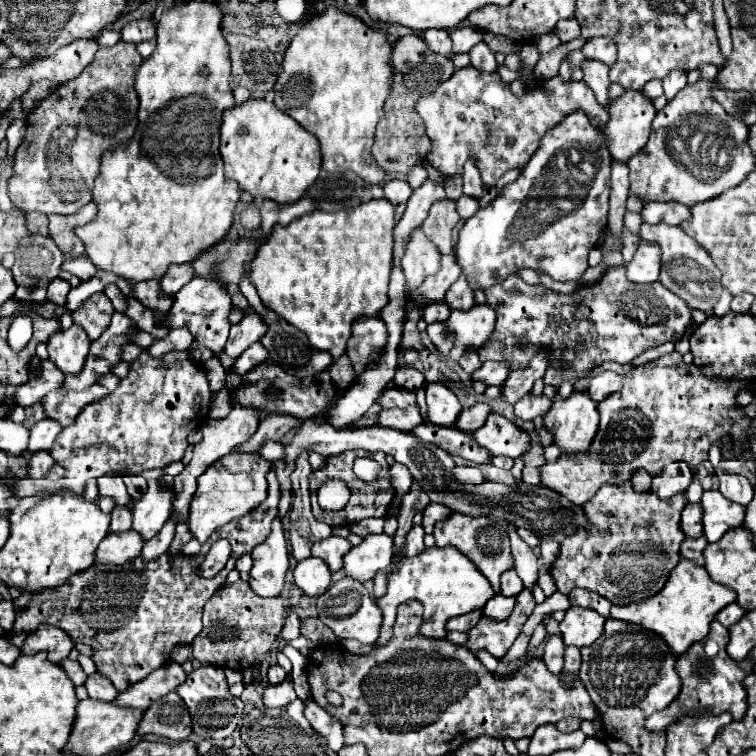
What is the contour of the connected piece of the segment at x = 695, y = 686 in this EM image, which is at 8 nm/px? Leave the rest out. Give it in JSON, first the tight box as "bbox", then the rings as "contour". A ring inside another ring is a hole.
{"bbox":[645,620,747,732],"contour":[[[717,620],[711,624],[711,632],[703,642],[695,642],[685,654],[679,656],[677,660],[677,672],[683,680],[683,690],[679,694],[679,698],[675,702],[671,702],[665,710],[651,714],[645,720],[645,726],[649,732],[659,732],[661,728],[665,728],[667,724],[677,722],[681,716],[687,714],[701,714],[701,712],[713,712],[713,714],[721,714],[721,712],[731,712],[733,720],[741,720],[745,710],[747,710],[747,692],[743,686],[743,678],[747,676],[747,672],[741,668],[739,662],[731,660],[725,652],[729,640],[729,630],[719,624]],[[707,640],[715,640],[719,644],[719,652],[717,656],[707,656],[705,654],[705,642]]]}

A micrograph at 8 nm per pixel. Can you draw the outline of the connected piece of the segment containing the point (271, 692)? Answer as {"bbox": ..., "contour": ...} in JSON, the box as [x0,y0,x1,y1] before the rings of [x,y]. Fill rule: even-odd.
{"bbox":[262,680,297,708],"contour":[[[285,680],[283,684],[277,684],[277,686],[268,685],[266,687],[262,694],[265,708],[283,708],[297,698],[291,680]]]}

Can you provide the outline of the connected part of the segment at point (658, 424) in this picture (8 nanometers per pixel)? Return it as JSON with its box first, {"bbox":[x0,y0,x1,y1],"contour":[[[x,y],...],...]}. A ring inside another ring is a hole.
{"bbox":[539,352,753,506],"contour":[[[671,352],[653,362],[637,366],[631,374],[623,376],[623,388],[607,396],[607,400],[603,400],[603,404],[597,406],[601,414],[601,424],[587,452],[577,452],[575,456],[561,454],[555,462],[545,462],[543,466],[539,466],[541,486],[565,496],[575,506],[583,506],[595,496],[595,492],[603,484],[621,484],[629,480],[633,472],[639,468],[647,470],[651,476],[659,476],[663,466],[677,460],[683,460],[691,468],[697,468],[703,460],[707,460],[707,452],[713,444],[721,448],[725,458],[741,456],[747,444],[747,430],[751,426],[751,420],[743,414],[743,408],[737,404],[735,396],[741,388],[751,388],[751,386],[753,386],[751,380],[707,378],[703,376],[703,372],[699,372],[699,368],[695,368],[695,364],[685,364],[681,354],[677,352]],[[727,432],[731,432],[735,438],[733,448],[725,448],[721,442],[721,436]]]}

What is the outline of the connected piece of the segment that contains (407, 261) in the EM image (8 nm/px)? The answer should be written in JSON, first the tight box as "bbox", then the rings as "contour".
{"bbox":[401,228,441,294],"contour":[[[417,228],[411,236],[411,242],[405,250],[405,256],[401,258],[403,274],[407,278],[407,290],[409,294],[417,292],[417,288],[423,284],[423,280],[435,272],[439,272],[441,266],[441,254],[439,250],[427,240],[421,228]]]}

